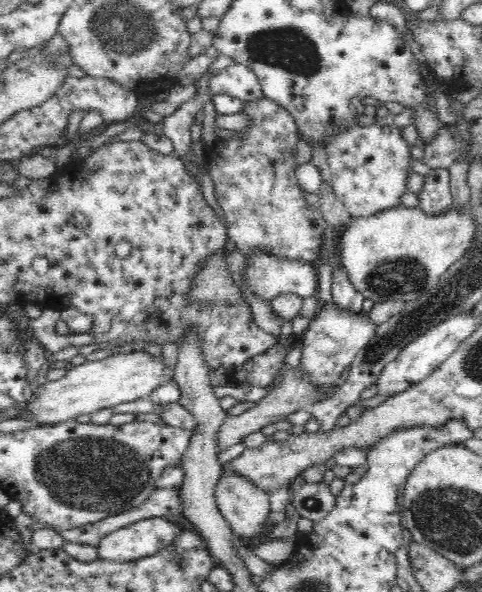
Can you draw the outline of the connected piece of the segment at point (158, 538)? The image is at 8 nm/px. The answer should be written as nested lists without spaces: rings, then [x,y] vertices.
[[[164,518],[143,519],[100,537],[98,559],[120,563],[139,560],[168,545],[178,531]]]

